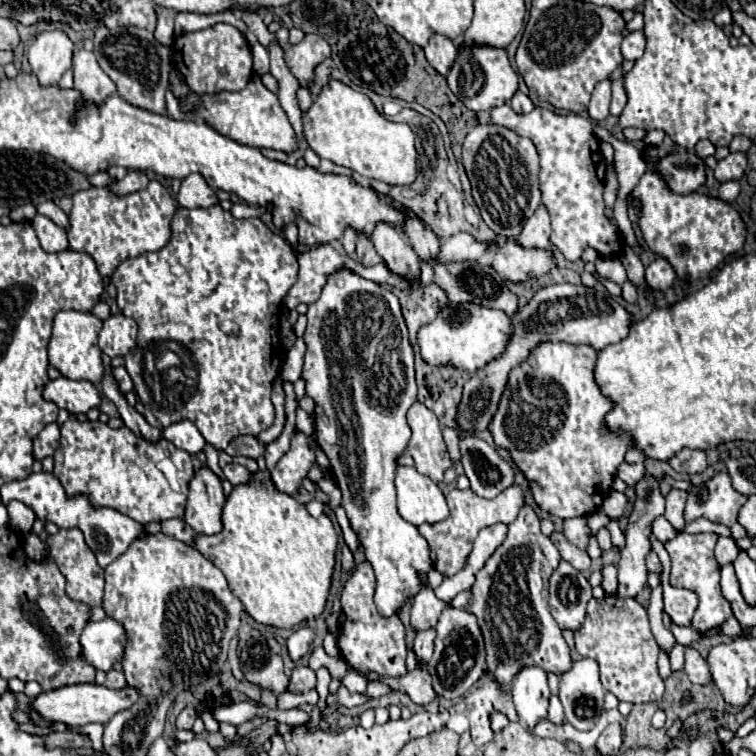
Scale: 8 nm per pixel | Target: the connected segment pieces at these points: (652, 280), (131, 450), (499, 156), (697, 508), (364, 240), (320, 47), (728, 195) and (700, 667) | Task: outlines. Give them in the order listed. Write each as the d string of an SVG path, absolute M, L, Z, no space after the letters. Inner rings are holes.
M658 257L654 259L648 267L646 267L646 273L644 273L644 279L646 279L646 285L652 289L652 291L666 291L668 287L672 287L674 279L676 279L676 273L672 269L672 265Z
M70 417L62 425L60 431L62 431L60 447L54 453L54 477L62 483L68 497L86 495L90 499L92 507L116 509L116 511L136 519L142 525L150 523L150 521L164 521L164 519L174 519L174 517L182 519L184 517L188 485L194 475L192 457L188 453L182 453L182 449L174 449L174 445L170 445L170 441L166 441L166 439L160 439L154 445L142 437L136 437L128 427L112 429L100 421L82 421L80 423L80 421L76 421L76 417ZM162 459L170 459L178 467L178 485L176 487L172 487L168 483L168 479L164 477L164 473L156 467Z
M476 125L464 139L462 145L462 165L472 183L472 195L480 207L482 219L494 233L518 235L526 217L530 217L540 207L540 189L538 189L538 155L530 139L518 137L514 131L500 125Z
M718 473L704 485L694 485L688 493L686 521L694 521L698 517L706 517L714 523L722 523L726 527L732 527L736 523L740 507L748 501L746 495L738 493L730 485L728 473Z
M358 235L358 241L356 241L356 255L358 255L358 261L360 261L362 265L366 265L366 267L378 265L378 263L382 261L382 259L378 257L378 253L376 253L370 237L362 237L362 235Z
M306 35L298 45L286 49L286 65L302 87L314 83L314 69L330 57L330 45L318 35Z
M726 181L720 185L720 199L722 201L734 201L740 193L740 183L738 181Z
M686 647L686 665L684 665L684 671L686 671L688 679L694 685L708 685L710 683L710 669L708 669L704 657L696 649Z

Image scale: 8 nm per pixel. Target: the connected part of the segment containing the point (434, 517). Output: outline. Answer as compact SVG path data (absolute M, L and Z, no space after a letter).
M398 467L396 491L400 515L416 527L422 523L444 521L450 515L442 489L414 467Z

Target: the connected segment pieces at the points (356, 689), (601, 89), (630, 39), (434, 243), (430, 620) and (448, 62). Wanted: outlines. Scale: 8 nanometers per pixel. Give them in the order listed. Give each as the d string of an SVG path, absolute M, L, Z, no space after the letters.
M350 671L350 673L344 677L342 683L348 687L350 693L366 693L366 685L368 685L368 681L366 681L362 675L354 673L354 671Z
M610 79L600 81L592 93L588 113L594 121L604 121L610 115Z
M642 31L628 33L624 37L624 41L622 41L622 55L624 55L624 59L628 59L628 61L640 59L642 53L644 53L644 45L646 45L646 39L644 39Z
M414 219L406 221L404 233L406 233L412 249L418 253L418 257L422 261L430 261L430 259L438 257L440 239L426 225L422 225L422 221L414 221Z
M422 589L422 593L418 593L418 597L412 603L412 611L410 611L410 625L416 631L426 631L432 629L438 623L438 617L442 613L446 605L442 601L438 601L438 597L434 597L432 589Z
M434 35L434 37L428 41L428 45L424 47L424 53L426 53L428 63L430 63L440 75L446 77L448 71L450 71L450 67L452 67L454 61L456 61L458 49L456 49L456 45L454 45L450 39L446 39L446 37L442 37L442 35Z

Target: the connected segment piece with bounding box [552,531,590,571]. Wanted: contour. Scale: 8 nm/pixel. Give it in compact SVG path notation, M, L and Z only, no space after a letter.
M556 531L552 535L552 543L558 547L562 559L568 561L574 569L578 569L578 571L588 571L590 569L590 557L588 557L588 553L582 553L576 545L570 545L566 541L566 537L562 537L562 533Z

